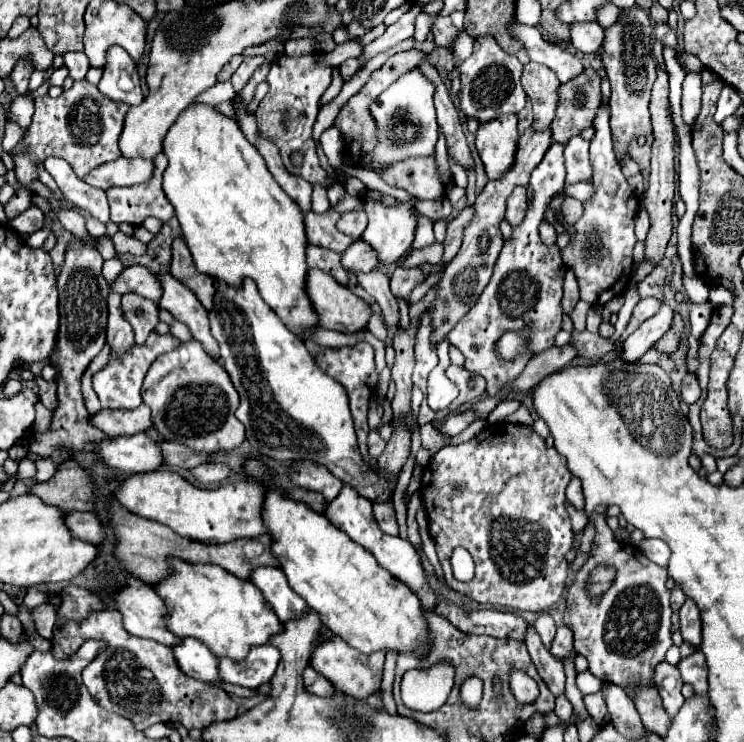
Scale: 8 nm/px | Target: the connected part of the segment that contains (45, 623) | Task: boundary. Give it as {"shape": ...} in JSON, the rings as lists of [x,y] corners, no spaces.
{"shape":[[[45,602],[36,607],[36,631],[42,637],[53,642],[56,608]]]}

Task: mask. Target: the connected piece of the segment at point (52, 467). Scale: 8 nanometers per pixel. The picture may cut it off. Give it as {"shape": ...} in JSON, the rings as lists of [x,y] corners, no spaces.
{"shape":[[[39,459],[37,461],[37,481],[47,481],[51,479],[51,475],[55,475],[55,471],[61,467],[61,463],[53,463],[51,459]]]}

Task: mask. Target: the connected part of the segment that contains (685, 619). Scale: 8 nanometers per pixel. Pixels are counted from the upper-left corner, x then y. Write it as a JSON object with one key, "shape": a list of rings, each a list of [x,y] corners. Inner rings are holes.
{"shape":[[[687,599],[685,605],[679,609],[679,619],[681,619],[683,641],[693,647],[699,647],[701,645],[701,619],[699,619],[699,609],[691,599]]]}

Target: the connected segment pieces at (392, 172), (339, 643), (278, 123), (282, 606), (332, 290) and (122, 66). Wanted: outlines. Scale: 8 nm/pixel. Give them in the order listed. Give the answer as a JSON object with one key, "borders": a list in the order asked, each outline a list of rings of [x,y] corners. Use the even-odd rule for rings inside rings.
{"borders":[[[[413,157],[401,163],[393,163],[381,177],[397,187],[407,191],[415,199],[439,199],[445,193],[443,183],[435,171],[435,157]]],[[[335,635],[331,639],[323,641],[313,651],[313,657],[311,657],[311,667],[315,671],[319,671],[321,675],[327,675],[327,679],[335,685],[337,691],[351,695],[355,699],[367,699],[379,691],[381,677],[383,677],[383,663],[385,663],[385,653],[377,651],[371,655],[365,655]]],[[[311,53],[305,57],[295,57],[295,59],[291,59],[287,55],[277,57],[271,63],[271,71],[267,75],[269,93],[259,103],[259,109],[255,113],[257,127],[261,127],[261,135],[271,139],[279,147],[287,171],[303,177],[309,183],[323,183],[323,185],[327,185],[327,179],[325,179],[325,171],[319,167],[311,131],[313,131],[313,123],[319,113],[317,101],[329,87],[331,73],[333,73],[333,67],[329,63],[323,63],[323,59],[317,53]],[[291,153],[301,153],[303,163],[295,165],[291,161]]],[[[257,567],[251,575],[251,583],[261,589],[265,601],[277,613],[281,623],[299,619],[307,613],[307,603],[303,603],[303,599],[295,595],[295,591],[289,587],[287,577],[283,575],[281,569]]],[[[309,269],[307,295],[319,315],[319,325],[325,329],[333,329],[333,331],[341,331],[341,333],[357,333],[357,331],[363,331],[369,323],[369,317],[373,311],[371,305],[365,303],[355,293],[351,293],[349,287],[335,283],[335,279],[331,279],[331,275],[327,275],[319,269]]],[[[111,47],[107,51],[107,63],[103,67],[103,77],[97,87],[113,101],[123,101],[127,105],[139,105],[143,101],[137,65],[121,47]]]]}

